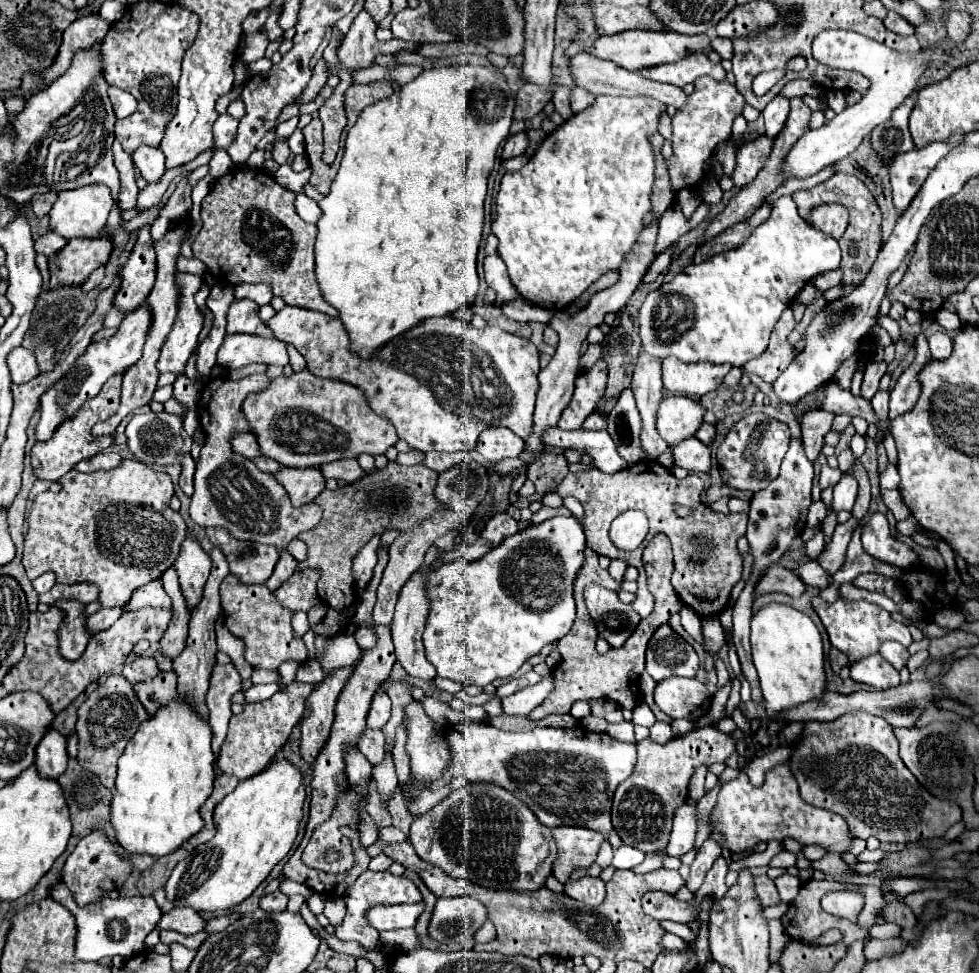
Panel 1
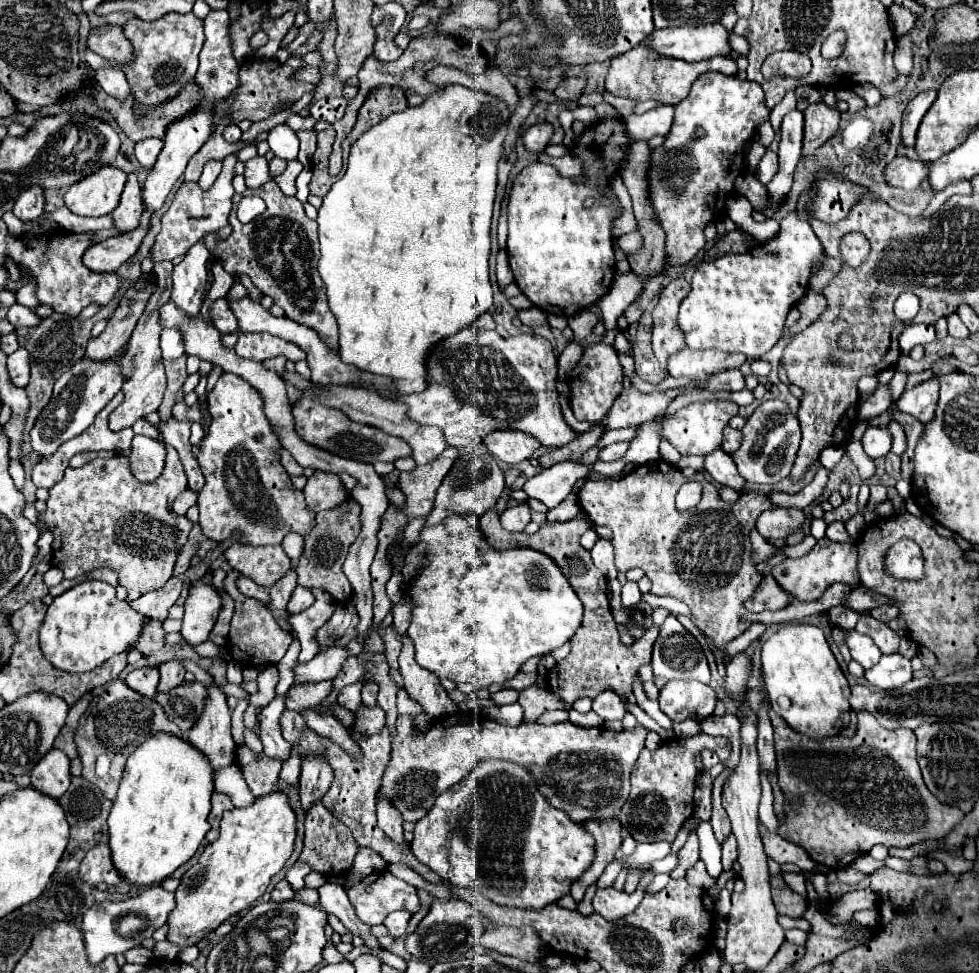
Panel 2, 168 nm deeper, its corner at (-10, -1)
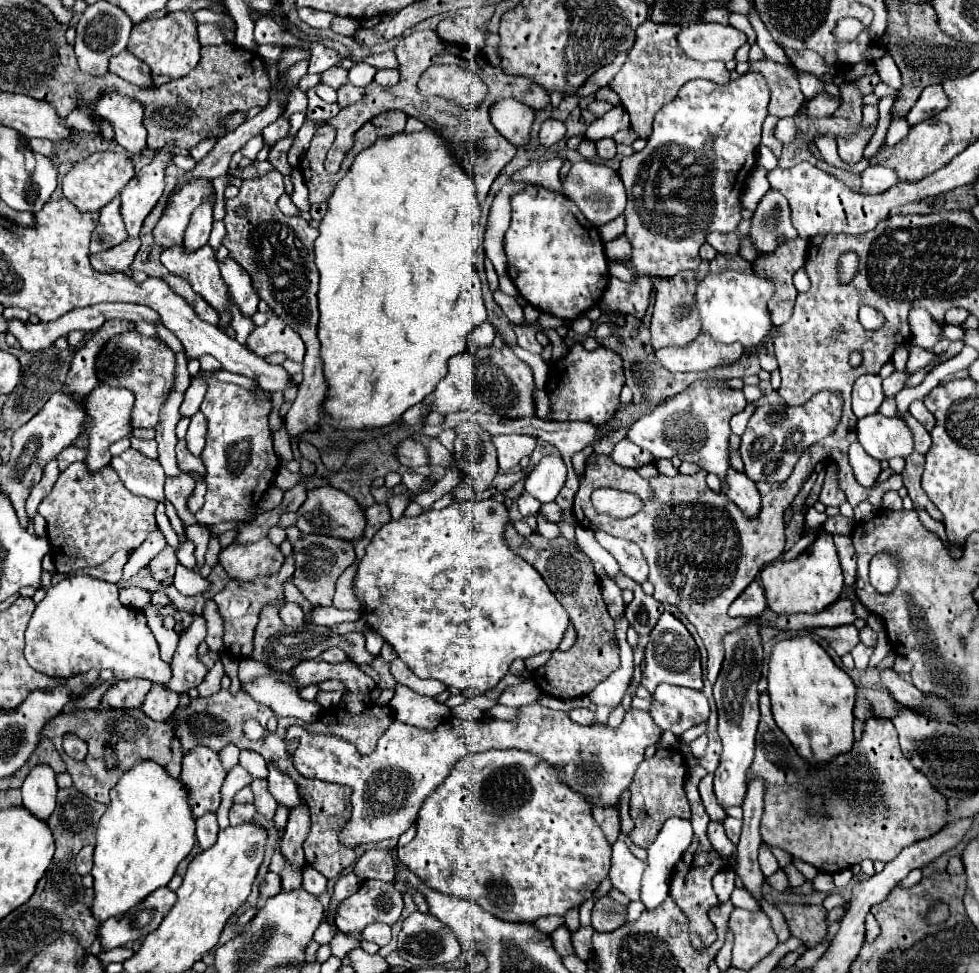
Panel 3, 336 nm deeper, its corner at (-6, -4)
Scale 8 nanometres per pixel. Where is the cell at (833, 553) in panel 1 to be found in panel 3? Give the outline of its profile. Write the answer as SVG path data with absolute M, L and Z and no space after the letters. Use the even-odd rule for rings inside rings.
M819 532L815 542L795 560L781 562L773 560L761 570L761 582L769 608L775 614L817 614L831 606L843 590L843 572L839 566L839 556L829 532Z

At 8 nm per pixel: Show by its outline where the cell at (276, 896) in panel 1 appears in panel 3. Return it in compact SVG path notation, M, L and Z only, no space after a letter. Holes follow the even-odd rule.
M267 872L267 874L265 874L265 880L261 882L259 896L261 896L263 900L267 900L267 898L271 898L271 896L279 894L279 892L281 892L281 878L279 878L279 874Z

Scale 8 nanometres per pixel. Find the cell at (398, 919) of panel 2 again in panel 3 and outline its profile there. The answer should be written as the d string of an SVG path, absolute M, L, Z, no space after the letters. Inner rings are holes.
M369 924L363 928L361 938L367 942L375 942L379 946L385 946L391 940L391 928L385 924Z

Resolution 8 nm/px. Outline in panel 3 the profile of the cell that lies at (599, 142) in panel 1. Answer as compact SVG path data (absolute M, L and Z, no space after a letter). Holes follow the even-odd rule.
M527 186L511 198L511 226L505 232L509 278L519 294L541 312L563 320L575 320L599 304L607 282L609 266L597 228L581 214L573 200L543 186Z

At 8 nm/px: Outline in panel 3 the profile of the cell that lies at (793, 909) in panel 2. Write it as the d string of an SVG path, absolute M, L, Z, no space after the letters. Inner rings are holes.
M777 904L777 908L785 914L791 934L807 948L815 948L825 942L827 936L827 910L823 906L791 906Z

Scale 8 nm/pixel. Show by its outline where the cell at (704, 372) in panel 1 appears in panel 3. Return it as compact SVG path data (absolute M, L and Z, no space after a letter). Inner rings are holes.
M701 332L687 346L665 346L655 354L671 372L699 372L737 362L743 356L743 346L739 342L721 344L709 338L707 332Z

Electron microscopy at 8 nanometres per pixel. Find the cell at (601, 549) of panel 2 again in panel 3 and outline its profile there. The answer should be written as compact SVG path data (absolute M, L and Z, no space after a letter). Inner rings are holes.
M605 576L605 578L601 580L601 588L603 588L603 600L605 600L605 604L607 604L609 614L611 614L615 620L619 620L619 618L625 614L625 608L627 608L627 604L623 602L621 590L617 588L617 584L615 584L609 576Z

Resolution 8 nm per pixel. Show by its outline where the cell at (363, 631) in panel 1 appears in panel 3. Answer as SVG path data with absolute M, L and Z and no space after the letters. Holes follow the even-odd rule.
M329 648L321 654L321 660L325 660L325 662L345 662L347 654L341 648Z

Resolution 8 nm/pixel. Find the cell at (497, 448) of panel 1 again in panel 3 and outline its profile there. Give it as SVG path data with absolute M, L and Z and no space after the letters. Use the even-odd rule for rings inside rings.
M503 434L493 436L493 444L497 446L499 468L505 472L515 468L523 456L531 456L535 448L535 438L523 434Z

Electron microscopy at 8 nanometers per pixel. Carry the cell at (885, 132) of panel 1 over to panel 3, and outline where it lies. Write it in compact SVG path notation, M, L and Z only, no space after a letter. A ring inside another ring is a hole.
M933 84L923 90L923 94L919 96L919 102L909 110L907 120L911 126L915 126L915 124L923 122L925 118L931 118L931 114L939 114L947 106L949 106L949 96L945 94L943 86Z

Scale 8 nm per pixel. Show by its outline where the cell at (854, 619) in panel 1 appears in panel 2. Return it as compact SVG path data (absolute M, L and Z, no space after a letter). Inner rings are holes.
M855 629L845 633L845 643L847 643L849 651L851 651L851 657L857 663L861 663L863 669L871 669L879 661L879 657L881 657L879 647L873 643L873 639L869 635L857 633Z

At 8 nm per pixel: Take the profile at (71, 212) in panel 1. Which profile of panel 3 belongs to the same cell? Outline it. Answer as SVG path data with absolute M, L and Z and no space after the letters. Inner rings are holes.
M95 152L79 162L73 164L73 168L65 174L63 178L63 194L65 198L69 198L79 210L83 212L97 212L101 210L101 206L109 204L115 196L119 196L119 192L123 190L123 186L135 176L133 170L133 160L127 154L121 152Z

